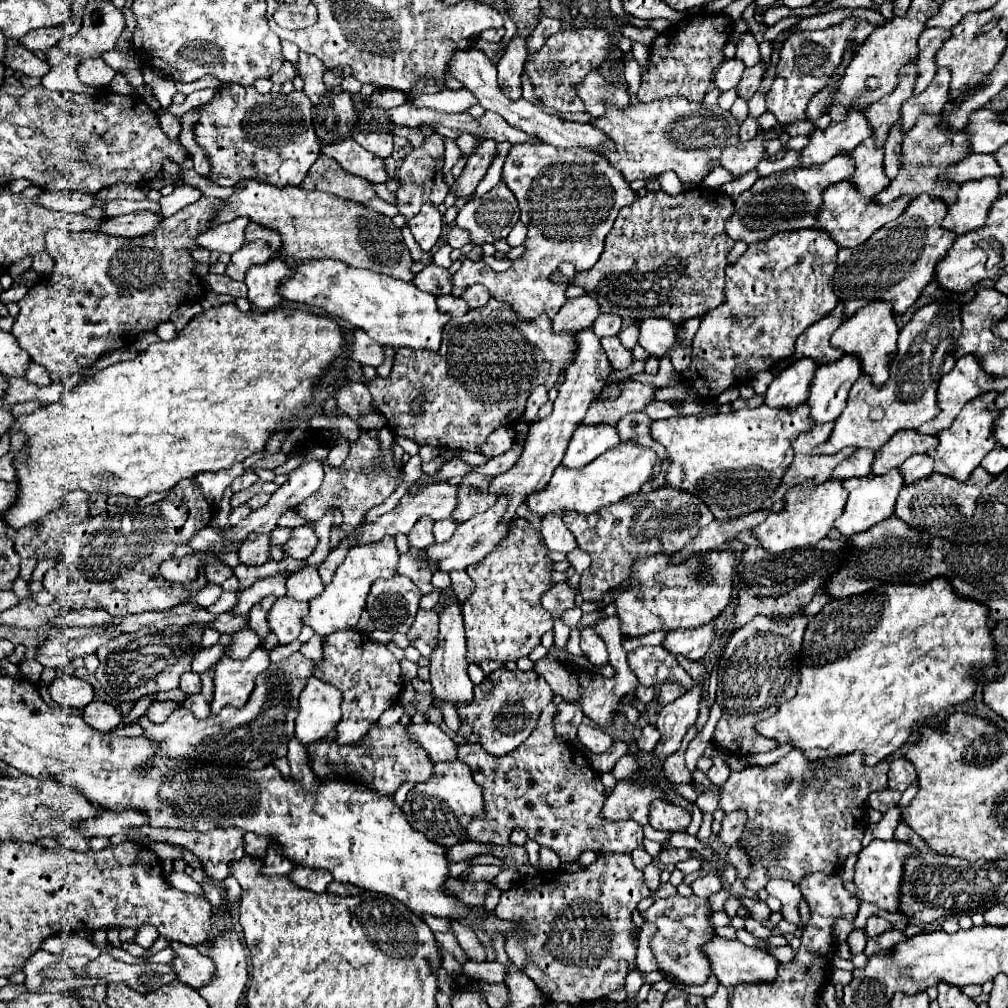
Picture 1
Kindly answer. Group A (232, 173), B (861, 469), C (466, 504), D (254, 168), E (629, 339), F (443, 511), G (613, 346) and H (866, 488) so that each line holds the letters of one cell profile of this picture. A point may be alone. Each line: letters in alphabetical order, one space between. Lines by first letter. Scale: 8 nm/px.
A D
B
C
E
F
G
H

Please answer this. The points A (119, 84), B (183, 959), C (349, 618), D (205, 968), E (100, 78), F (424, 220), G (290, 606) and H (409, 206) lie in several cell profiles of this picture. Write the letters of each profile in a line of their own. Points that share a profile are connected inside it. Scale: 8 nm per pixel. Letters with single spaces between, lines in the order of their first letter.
A
B D
C
E
F
G
H

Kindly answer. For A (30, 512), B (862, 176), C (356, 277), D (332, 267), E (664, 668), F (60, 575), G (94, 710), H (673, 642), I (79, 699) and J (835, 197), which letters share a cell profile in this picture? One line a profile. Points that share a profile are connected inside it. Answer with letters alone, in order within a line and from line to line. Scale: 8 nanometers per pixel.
A
B
C D
E
F
G
H
I
J

